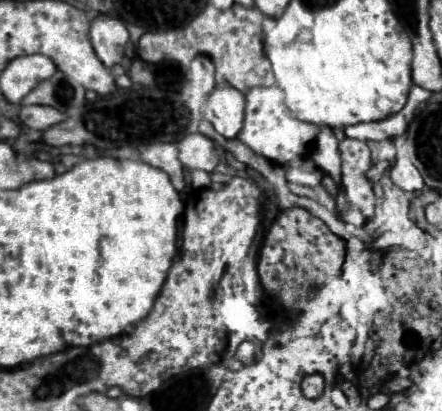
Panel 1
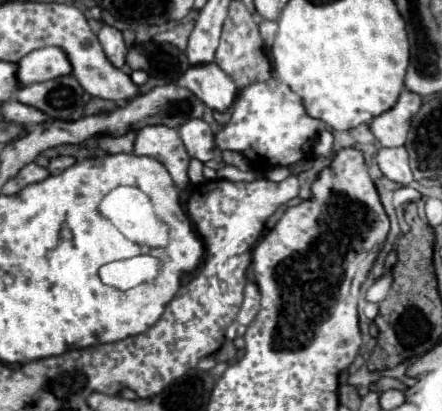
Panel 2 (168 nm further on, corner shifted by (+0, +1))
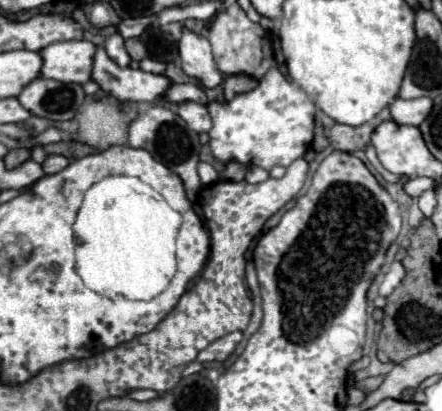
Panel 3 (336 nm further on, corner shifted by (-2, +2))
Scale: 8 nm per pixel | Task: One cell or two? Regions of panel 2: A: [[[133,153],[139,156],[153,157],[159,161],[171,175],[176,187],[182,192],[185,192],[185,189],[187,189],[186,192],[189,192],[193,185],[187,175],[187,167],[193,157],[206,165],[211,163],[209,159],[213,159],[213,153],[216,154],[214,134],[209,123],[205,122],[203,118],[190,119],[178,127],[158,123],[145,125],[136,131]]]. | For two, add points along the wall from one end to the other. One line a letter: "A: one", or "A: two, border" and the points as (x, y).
A: two, border (178, 127), (177, 130), (186, 151), (192, 157)

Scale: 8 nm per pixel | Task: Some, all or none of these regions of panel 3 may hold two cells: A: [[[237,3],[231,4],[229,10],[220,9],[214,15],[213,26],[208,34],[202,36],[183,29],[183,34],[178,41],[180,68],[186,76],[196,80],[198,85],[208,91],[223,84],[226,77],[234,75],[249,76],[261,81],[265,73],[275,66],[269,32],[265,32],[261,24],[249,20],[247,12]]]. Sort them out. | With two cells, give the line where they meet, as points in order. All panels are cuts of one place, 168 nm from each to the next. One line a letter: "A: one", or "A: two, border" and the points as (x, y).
A: two, border (208, 33), (213, 59), (218, 69), (226, 76)

